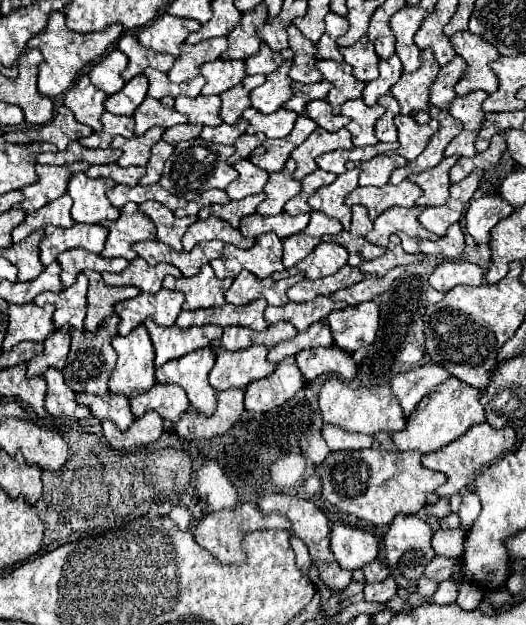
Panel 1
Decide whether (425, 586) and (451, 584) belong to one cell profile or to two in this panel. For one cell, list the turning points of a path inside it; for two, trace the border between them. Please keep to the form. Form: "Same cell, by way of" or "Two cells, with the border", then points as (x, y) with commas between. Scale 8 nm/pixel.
Two cells, with the border (428, 599), (437, 591), (439, 583)

